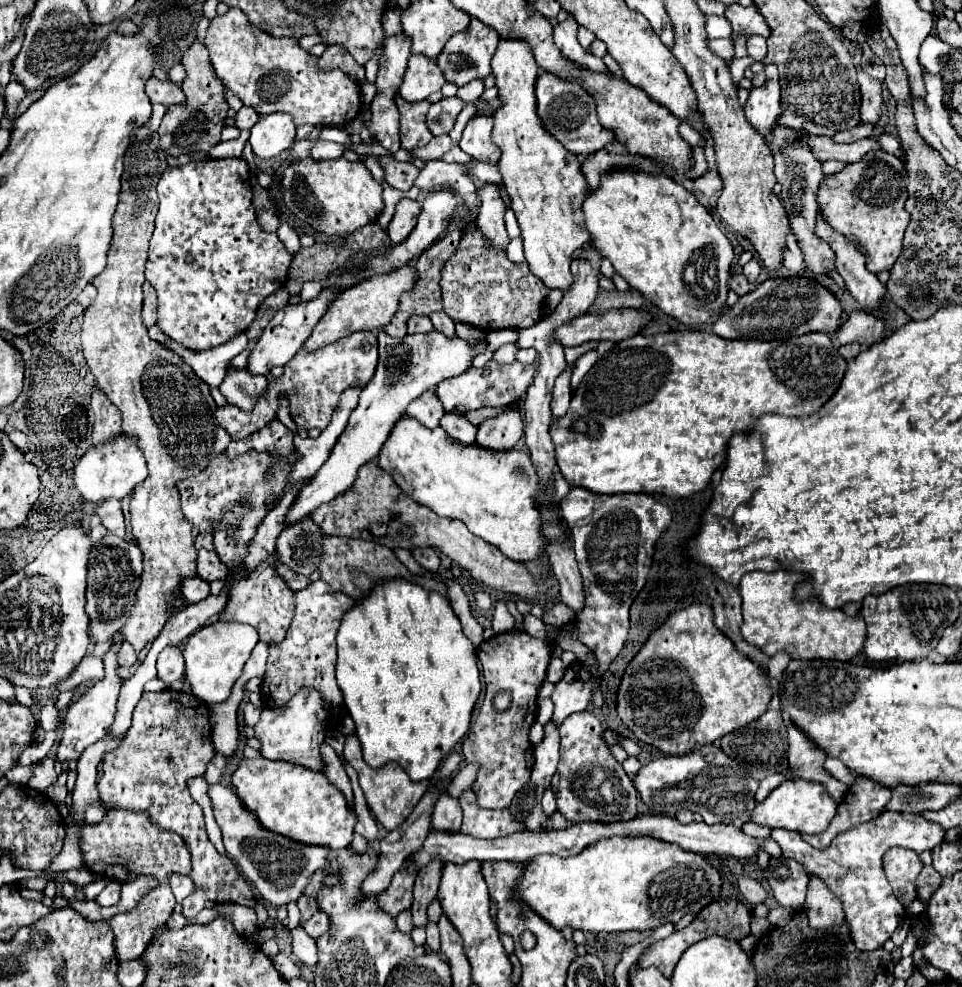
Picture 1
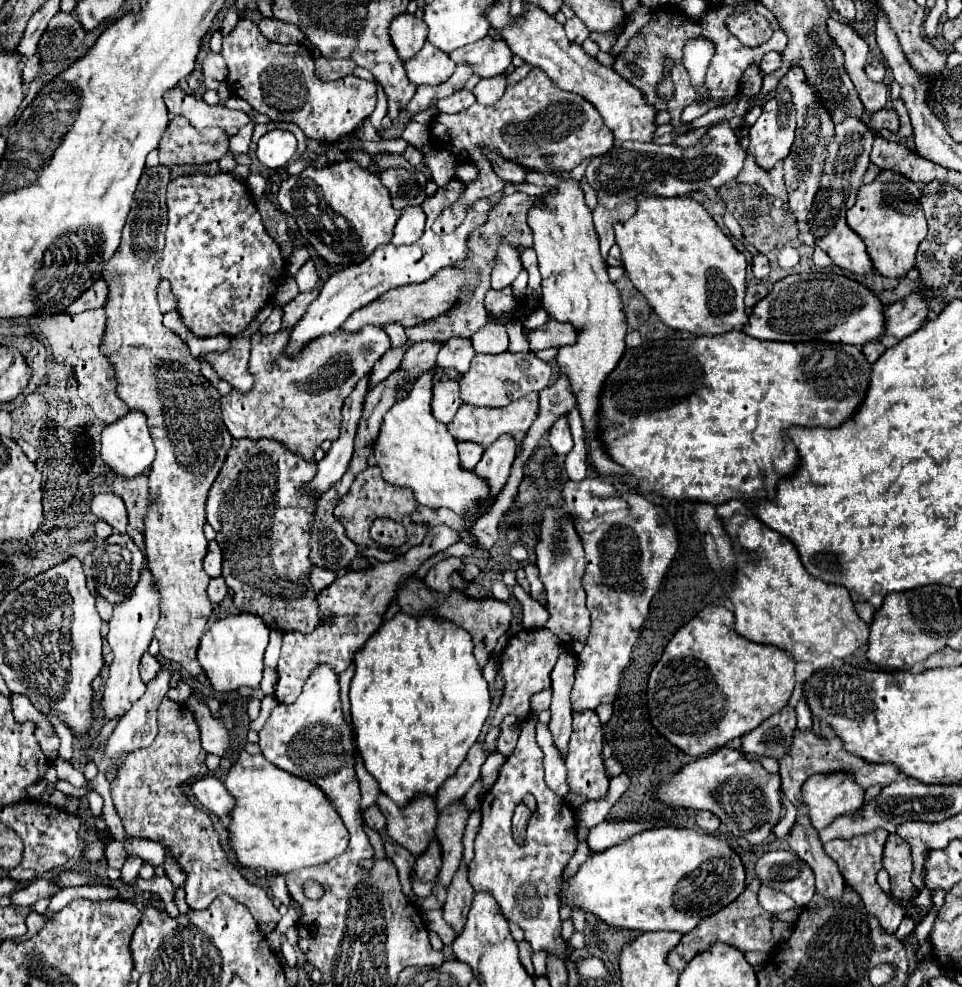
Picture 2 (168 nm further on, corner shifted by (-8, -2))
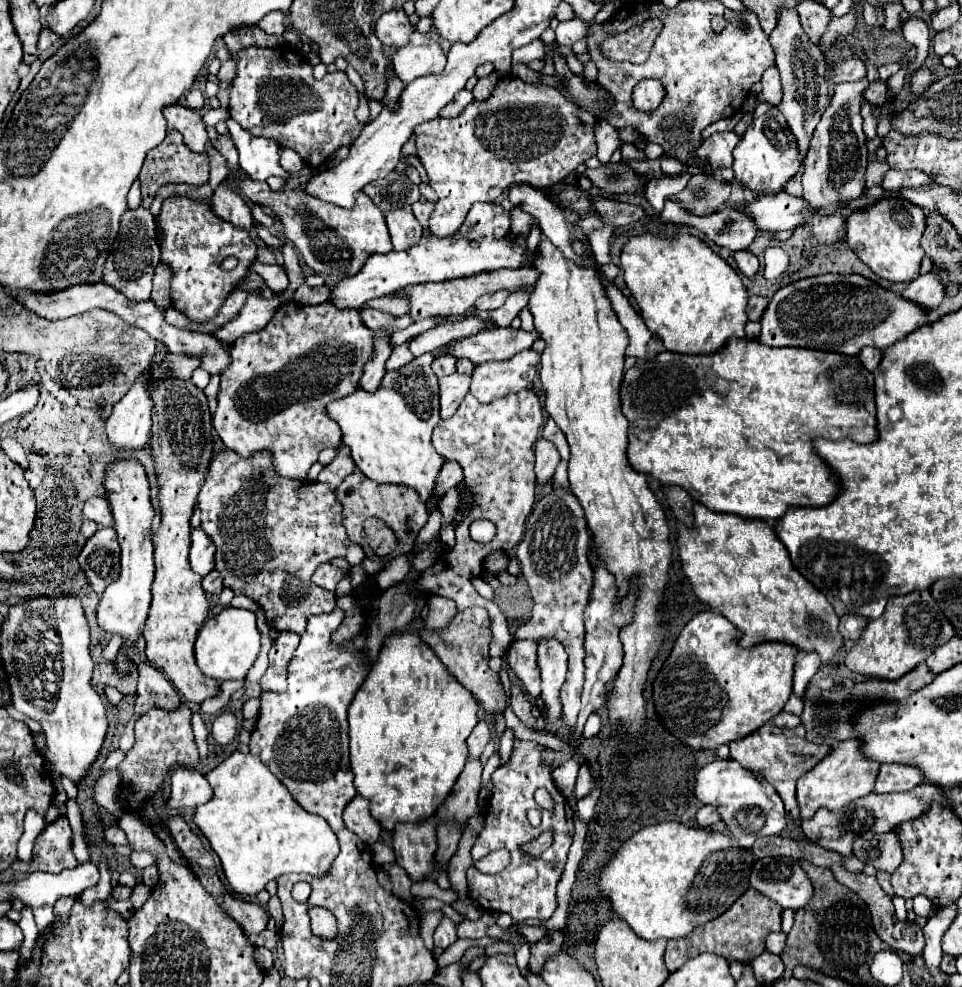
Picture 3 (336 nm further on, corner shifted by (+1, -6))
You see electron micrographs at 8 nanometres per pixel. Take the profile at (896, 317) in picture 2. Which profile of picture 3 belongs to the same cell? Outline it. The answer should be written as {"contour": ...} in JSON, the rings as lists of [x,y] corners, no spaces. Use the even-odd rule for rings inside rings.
{"contour":[[[930,271],[926,275],[918,275],[904,291],[902,291],[902,299],[918,303],[922,309],[932,311],[936,309],[942,299],[944,299],[944,285],[938,279],[936,271]]]}

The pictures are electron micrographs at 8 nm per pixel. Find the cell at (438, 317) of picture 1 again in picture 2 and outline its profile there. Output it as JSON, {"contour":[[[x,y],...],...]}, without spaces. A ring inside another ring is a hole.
{"contour":[[[453,337],[443,343],[443,347],[437,355],[437,367],[455,369],[455,371],[459,371],[459,375],[463,375],[469,369],[473,355],[475,355],[475,351],[471,347],[471,341]]]}

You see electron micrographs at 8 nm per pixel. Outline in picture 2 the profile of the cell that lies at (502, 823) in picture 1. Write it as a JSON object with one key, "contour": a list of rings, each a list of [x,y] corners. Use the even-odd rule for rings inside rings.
{"contour":[[[529,715],[523,725],[521,725],[521,735],[519,735],[519,741],[517,741],[517,747],[513,751],[511,757],[507,757],[501,773],[499,773],[499,779],[495,781],[495,785],[491,787],[489,793],[485,793],[483,797],[483,803],[481,803],[481,815],[483,815],[483,823],[481,823],[481,829],[477,833],[477,839],[475,839],[475,857],[473,861],[469,863],[469,881],[473,885],[475,891],[489,891],[495,901],[499,903],[503,915],[517,923],[523,931],[525,931],[525,939],[531,943],[533,951],[539,951],[539,949],[545,949],[547,953],[553,953],[553,955],[559,955],[559,953],[569,953],[567,949],[567,943],[561,939],[561,919],[559,919],[559,891],[561,891],[561,873],[563,873],[563,867],[569,863],[569,859],[573,857],[575,853],[575,847],[577,847],[577,839],[575,839],[575,813],[573,809],[565,803],[563,797],[557,797],[543,781],[543,751],[539,749],[537,741],[535,741],[535,723],[537,723],[537,717],[535,715]],[[527,793],[533,793],[535,799],[537,799],[537,813],[529,819],[529,827],[527,827],[527,835],[525,835],[525,845],[517,845],[513,841],[513,835],[511,835],[511,819],[513,819],[513,813],[515,813],[515,807],[521,803],[523,795]],[[535,869],[543,869],[545,877],[531,877],[531,873]]]}

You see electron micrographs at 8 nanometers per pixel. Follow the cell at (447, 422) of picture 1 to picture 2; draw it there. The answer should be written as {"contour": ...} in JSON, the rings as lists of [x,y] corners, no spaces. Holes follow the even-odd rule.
{"contour":[[[467,441],[459,443],[459,467],[461,469],[475,469],[483,455],[483,449],[479,445],[469,445]]]}

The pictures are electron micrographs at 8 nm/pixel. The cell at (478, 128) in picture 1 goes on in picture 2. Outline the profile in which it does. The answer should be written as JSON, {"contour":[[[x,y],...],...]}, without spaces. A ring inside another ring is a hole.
{"contour":[[[487,149],[487,155],[491,157],[491,163],[495,165],[495,173],[503,181],[509,181],[509,183],[523,183],[525,181],[525,169],[521,165],[515,165],[513,161],[503,161],[503,157],[499,157],[497,153],[489,153],[489,149]]]}

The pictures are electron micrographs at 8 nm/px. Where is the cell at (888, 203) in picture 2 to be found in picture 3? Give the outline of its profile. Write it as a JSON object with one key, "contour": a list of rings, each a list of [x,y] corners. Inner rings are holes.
{"contour":[[[882,197],[882,201],[874,201],[870,209],[850,213],[846,219],[846,243],[878,277],[892,283],[912,281],[914,275],[920,273],[924,259],[924,251],[920,249],[920,237],[926,227],[924,217],[922,209],[910,205],[910,201],[902,201],[902,197]]]}

